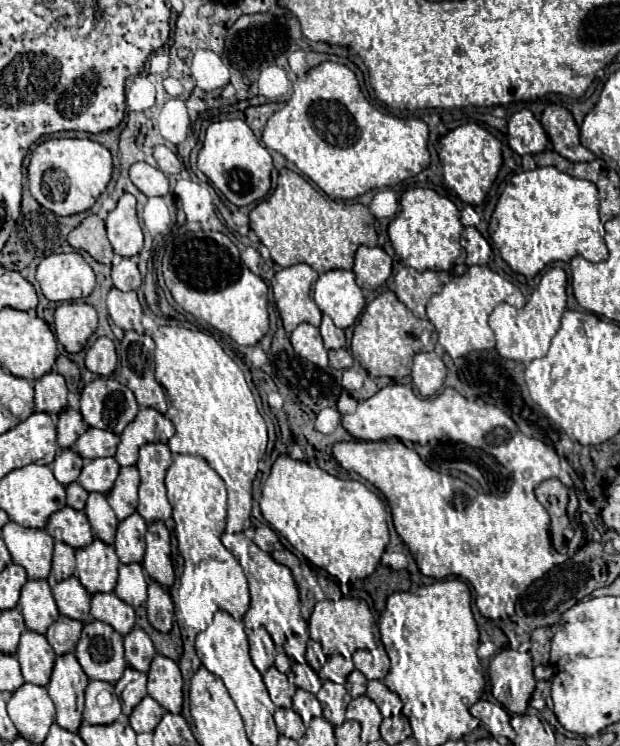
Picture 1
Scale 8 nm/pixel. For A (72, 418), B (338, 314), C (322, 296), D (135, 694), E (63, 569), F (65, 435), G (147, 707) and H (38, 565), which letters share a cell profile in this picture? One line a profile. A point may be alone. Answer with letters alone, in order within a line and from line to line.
A F
B C
D
E
G
H

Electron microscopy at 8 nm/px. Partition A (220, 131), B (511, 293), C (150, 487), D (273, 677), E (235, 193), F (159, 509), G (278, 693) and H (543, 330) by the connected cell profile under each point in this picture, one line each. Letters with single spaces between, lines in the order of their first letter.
A E
B
C F
D G
H

